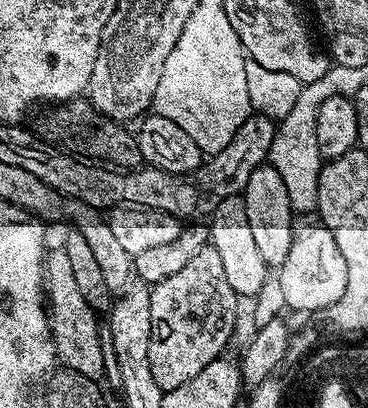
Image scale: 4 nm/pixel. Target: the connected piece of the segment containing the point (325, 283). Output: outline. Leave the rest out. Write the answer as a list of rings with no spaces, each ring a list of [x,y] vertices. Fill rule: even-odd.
[[[314,224],[298,225],[299,234],[294,235],[291,250],[277,272],[286,307],[290,311],[324,312],[342,298],[347,288],[347,262],[338,243],[324,225]],[[301,233],[308,236],[301,236]]]

